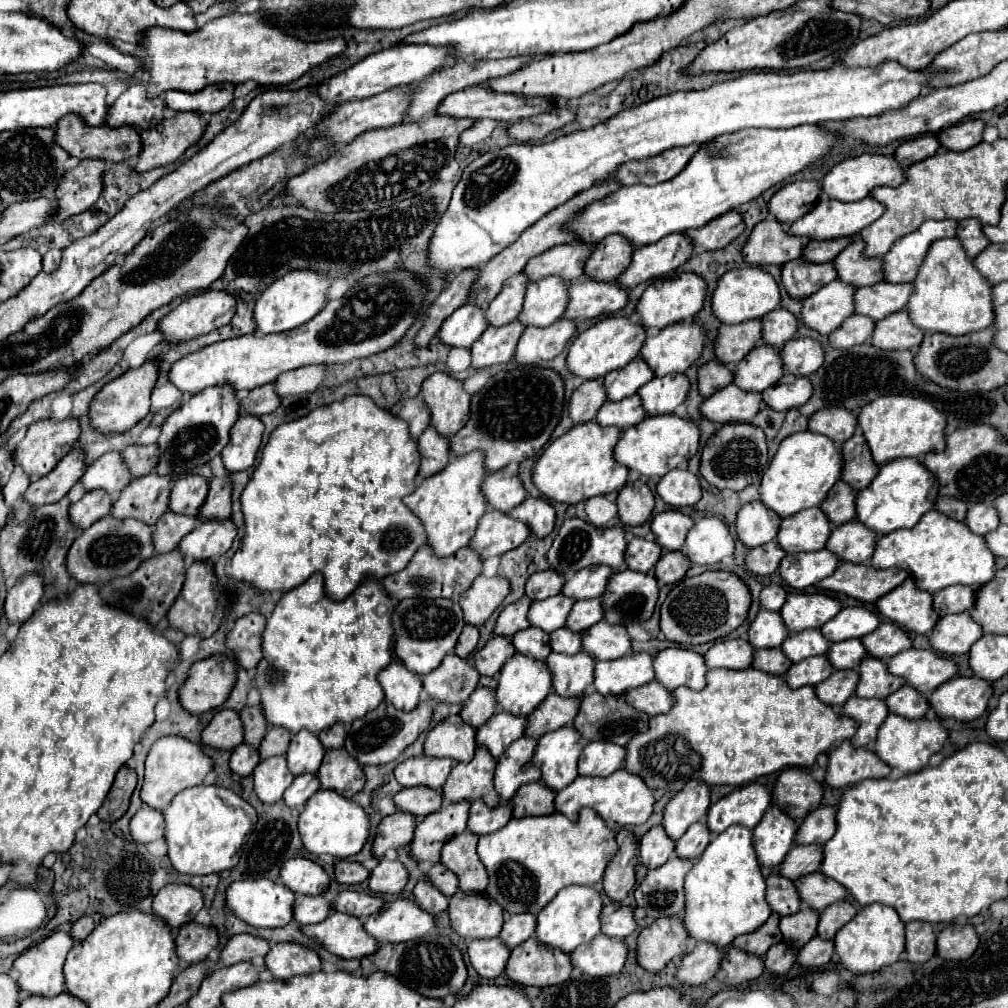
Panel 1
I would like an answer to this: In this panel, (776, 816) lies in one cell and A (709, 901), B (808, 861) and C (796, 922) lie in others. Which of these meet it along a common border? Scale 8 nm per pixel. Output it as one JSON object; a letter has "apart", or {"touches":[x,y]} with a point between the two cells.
{"A":{"touches":[755,849]},"B":{"touches":[787,854]},"C":"apart"}

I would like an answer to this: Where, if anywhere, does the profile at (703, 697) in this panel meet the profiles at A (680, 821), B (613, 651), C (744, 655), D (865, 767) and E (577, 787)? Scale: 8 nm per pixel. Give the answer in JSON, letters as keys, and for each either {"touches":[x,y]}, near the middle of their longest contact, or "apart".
{"A":{"touches":[692,780]},"B":"apart","C":{"touches":[730,668]},"D":{"touches":[842,742]},"E":{"touches":[642,777]}}

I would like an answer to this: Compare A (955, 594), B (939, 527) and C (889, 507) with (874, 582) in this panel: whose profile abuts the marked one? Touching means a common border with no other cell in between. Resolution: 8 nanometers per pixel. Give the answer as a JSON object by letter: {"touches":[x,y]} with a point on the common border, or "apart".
{"A":"apart","B":{"touches":[890,567]},"C":"apart"}

